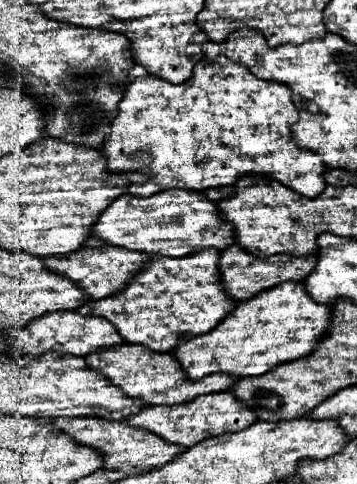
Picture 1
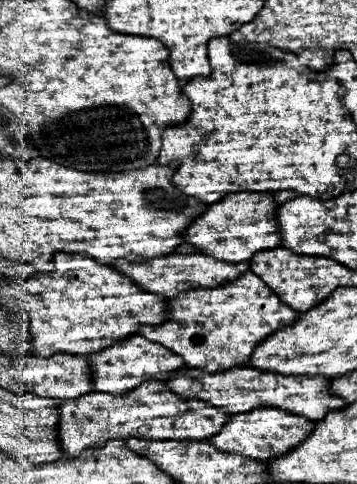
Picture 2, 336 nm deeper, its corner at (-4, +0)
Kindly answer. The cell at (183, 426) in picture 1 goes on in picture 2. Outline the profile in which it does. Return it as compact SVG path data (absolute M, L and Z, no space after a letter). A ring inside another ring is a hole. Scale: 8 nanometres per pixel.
M256 408L246 414L234 414L230 422L214 438L210 438L210 442L222 452L232 452L268 462L272 458L278 458L280 454L294 450L312 430L314 422L306 420L304 416L282 412L278 408Z

